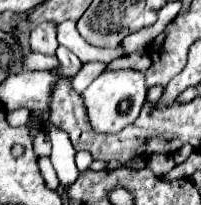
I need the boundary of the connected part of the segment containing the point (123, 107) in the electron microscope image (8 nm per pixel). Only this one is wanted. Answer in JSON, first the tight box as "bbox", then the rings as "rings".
{"bbox":[81,70,147,134],"rings":[[[105,70],[81,94],[93,130],[105,132],[105,134],[119,132],[127,124],[133,124],[133,120],[139,116],[145,96],[147,96],[145,76],[139,70]]]}

